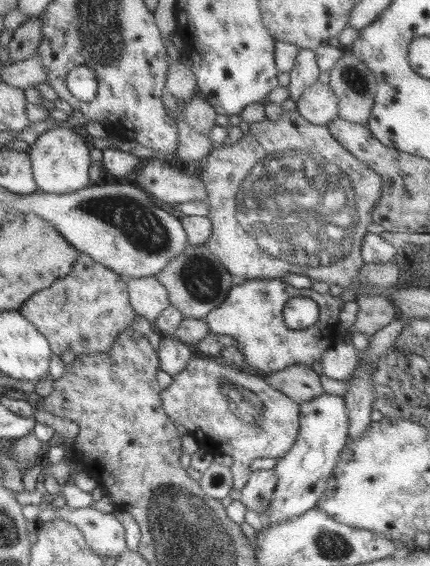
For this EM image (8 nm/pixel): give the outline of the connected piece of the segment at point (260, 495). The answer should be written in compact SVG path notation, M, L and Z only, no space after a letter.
M254 470L251 472L248 483L242 491L235 494L246 509L254 511L261 518L266 517L268 508L274 498L278 477L274 470Z

